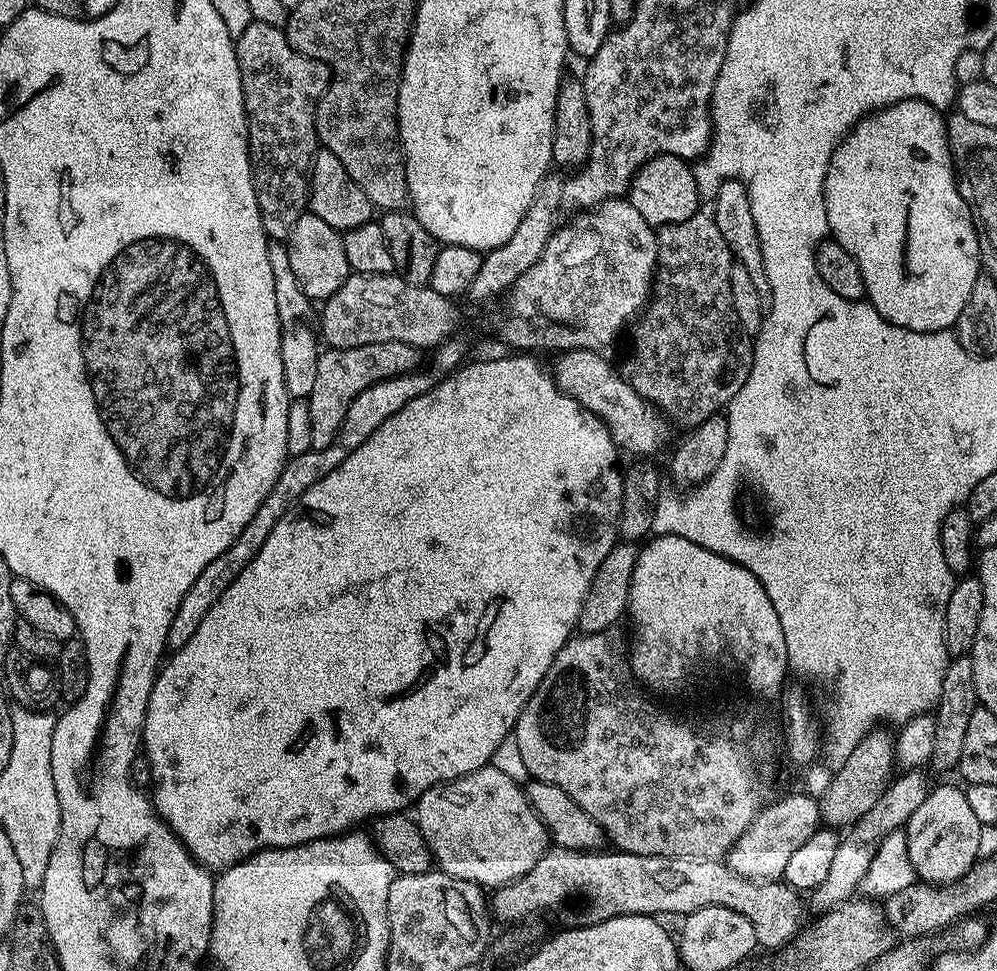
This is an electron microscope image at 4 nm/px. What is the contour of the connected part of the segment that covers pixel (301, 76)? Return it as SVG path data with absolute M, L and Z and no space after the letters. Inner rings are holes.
M260 18L253 19L252 23L246 26L246 30L242 34L235 37L236 57L238 58L238 70L242 78L242 94L244 95L244 113L248 119L248 160L252 163L252 181L254 182L254 190L258 198L258 210L262 218L262 226L264 232L273 241L287 241L290 230L294 226L294 222L298 222L298 218L302 218L302 214L308 208L308 189L310 187L309 176L312 171L312 160L316 157L318 151L318 141L316 138L316 105L324 92L328 88L328 83L332 81L332 72L320 60L315 60L309 56L304 56L298 49L293 48L292 43L288 41L288 33L283 27L275 28L272 24Z

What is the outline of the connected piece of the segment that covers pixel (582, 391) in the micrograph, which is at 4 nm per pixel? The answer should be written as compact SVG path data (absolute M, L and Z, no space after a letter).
M572 348L568 352L559 353L555 360L556 385L566 394L570 394L570 398L577 400L586 410L590 410L590 414L594 414L605 424L610 430L610 438L621 453L629 452L629 457L632 458L652 458L655 457L655 452L660 452L667 446L668 439L671 438L672 432L674 433L673 425L668 417L659 408L653 406L649 400L642 398L642 394L638 394L638 390L634 390L634 386L626 383L614 367L613 361L611 364L604 357L604 354L591 348Z

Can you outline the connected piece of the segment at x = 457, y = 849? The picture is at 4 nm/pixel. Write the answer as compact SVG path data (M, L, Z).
M489 766L459 776L447 784L436 784L420 795L414 805L414 819L430 846L439 871L459 880L472 880L485 890L495 890L534 870L550 847L548 827L532 809L527 791L516 784L519 783L510 774L502 774L500 768Z

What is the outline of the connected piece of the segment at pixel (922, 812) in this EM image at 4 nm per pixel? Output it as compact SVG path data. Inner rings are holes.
M944 784L941 788L933 787L929 791L926 802L922 802L922 806L918 806L918 810L914 810L910 814L906 825L909 858L917 877L923 883L931 885L945 885L960 880L967 871L977 864L980 856L981 827L970 807L970 802L966 802L963 787L955 788L952 784Z

